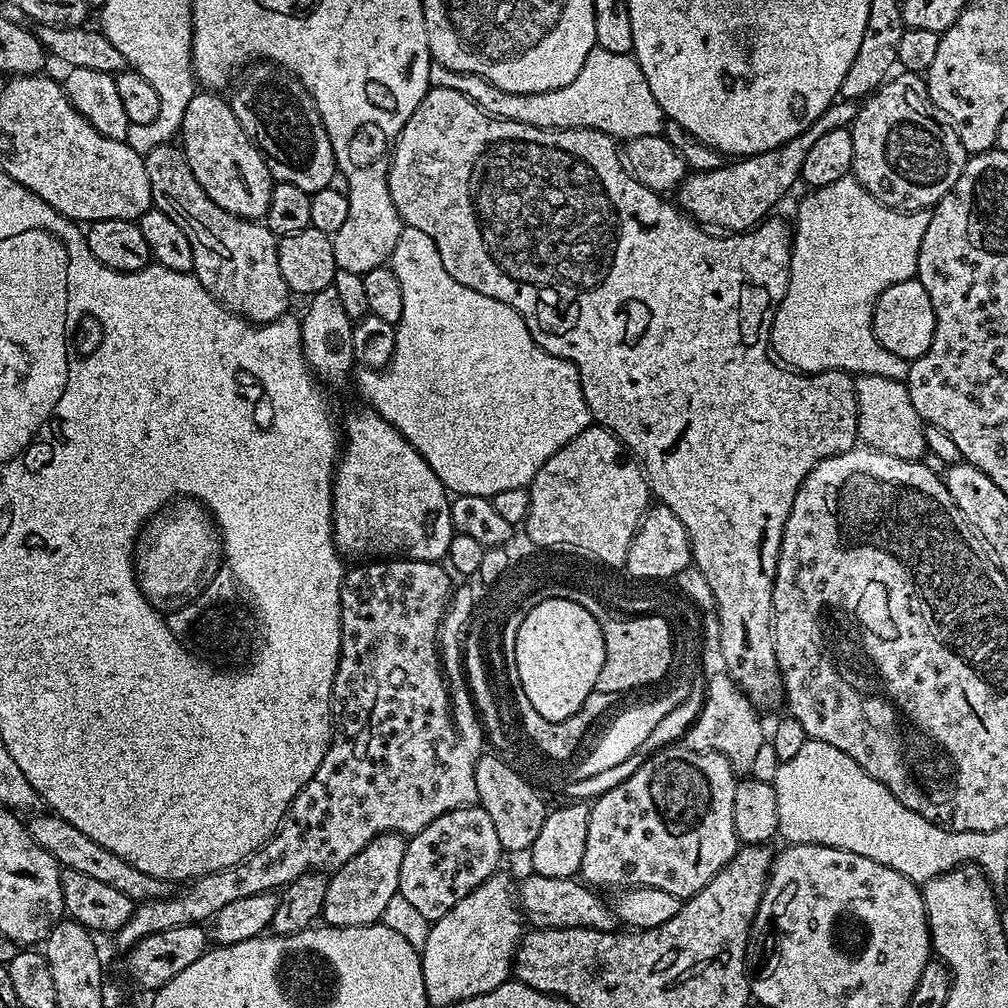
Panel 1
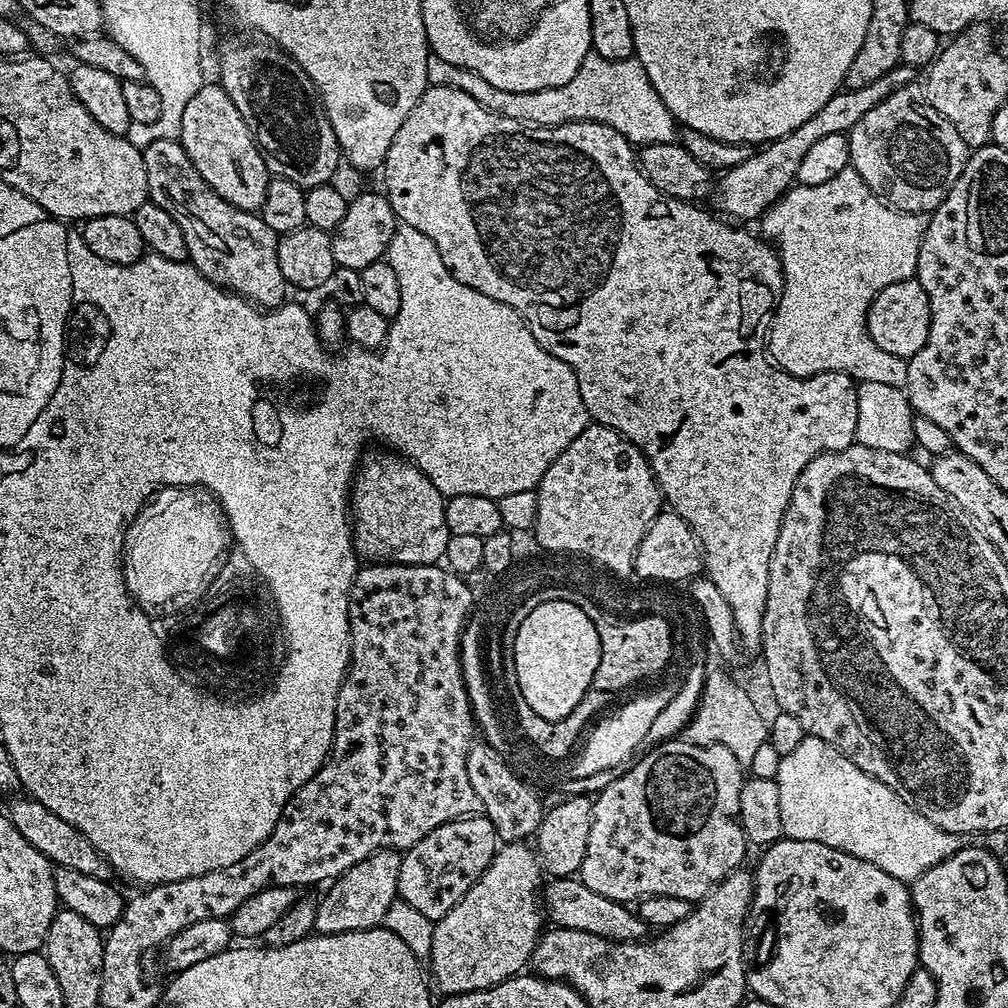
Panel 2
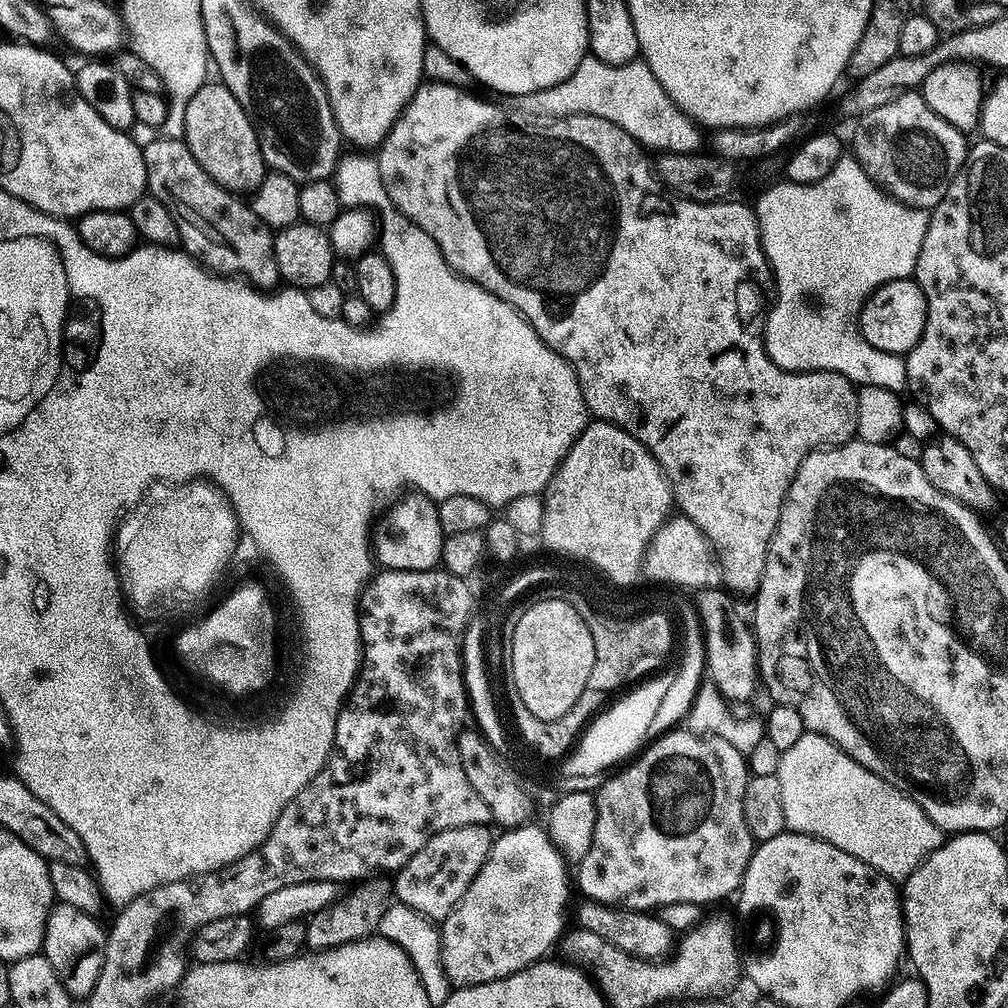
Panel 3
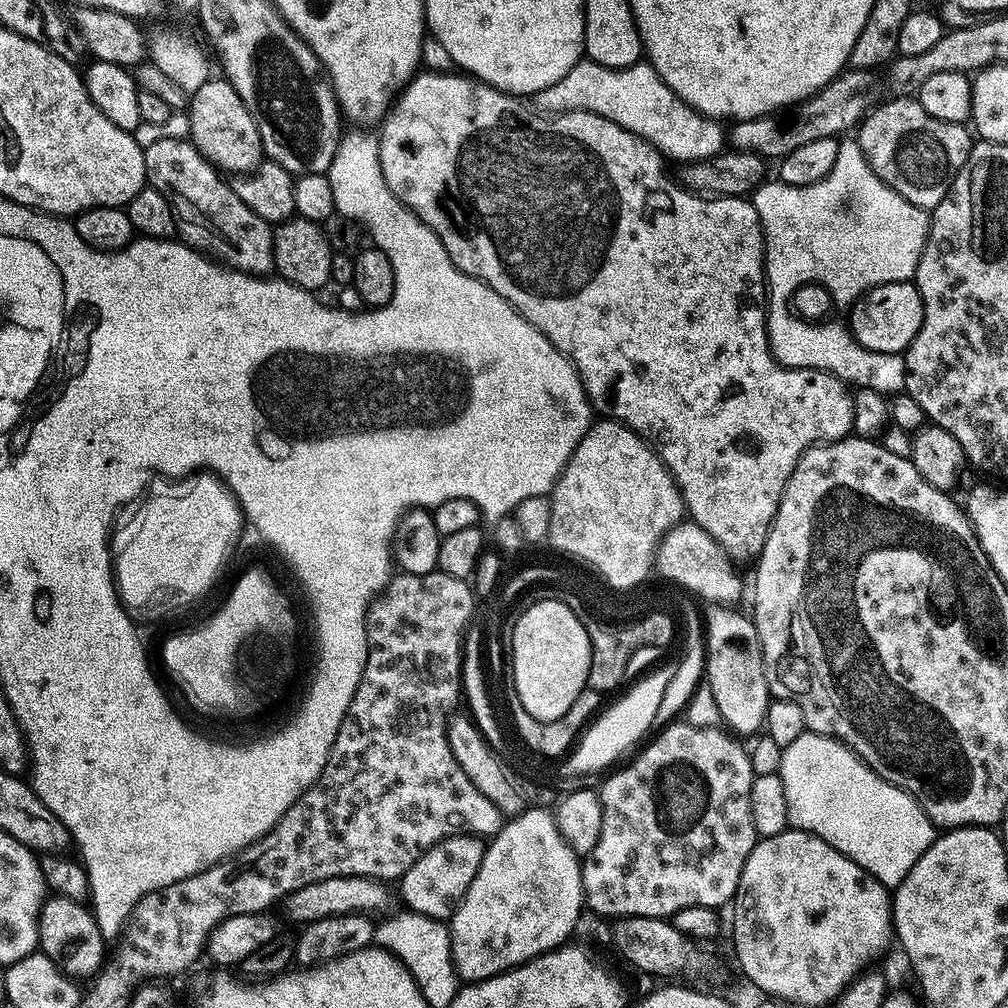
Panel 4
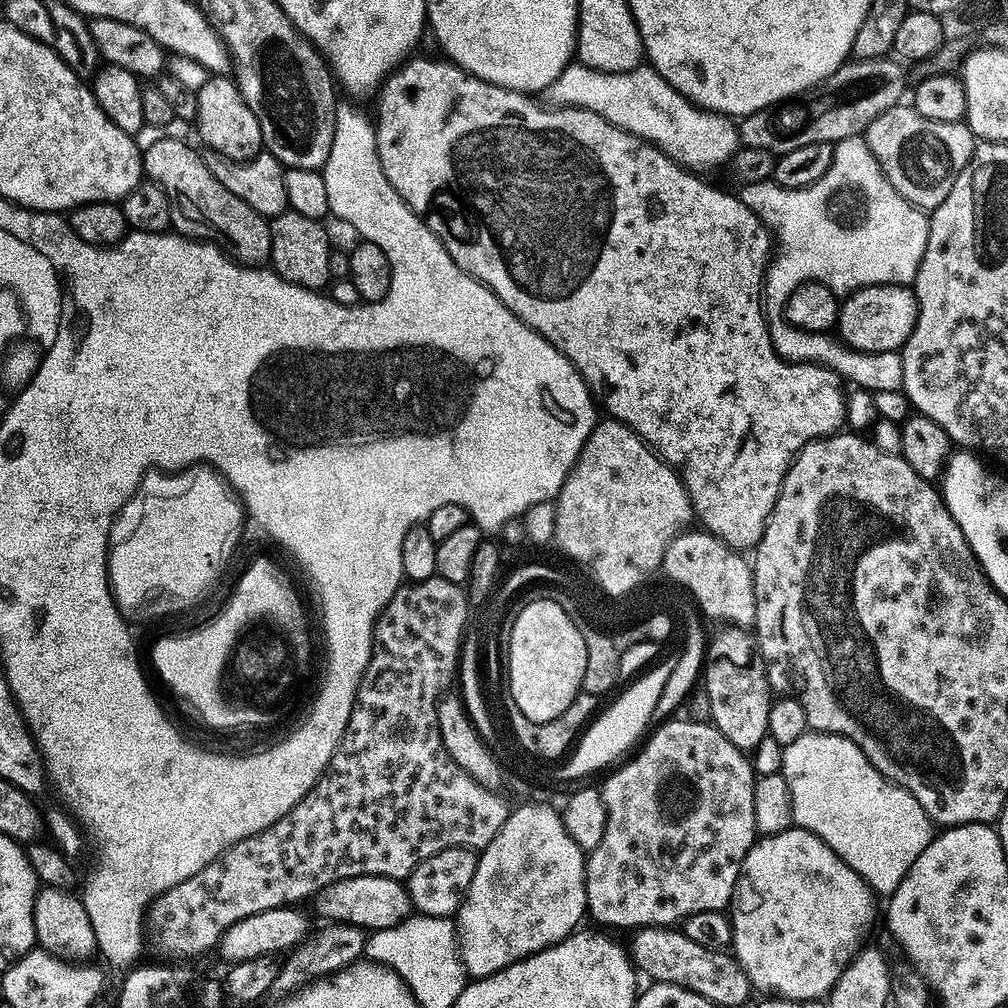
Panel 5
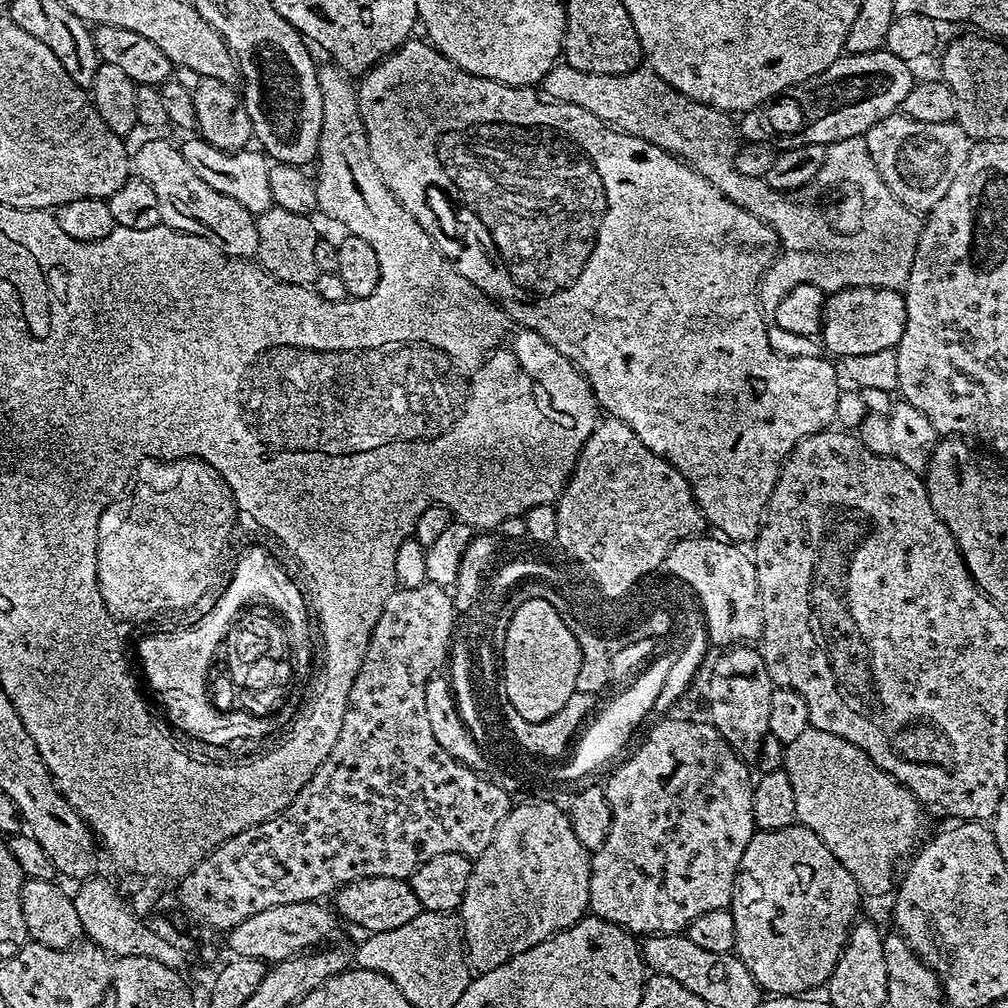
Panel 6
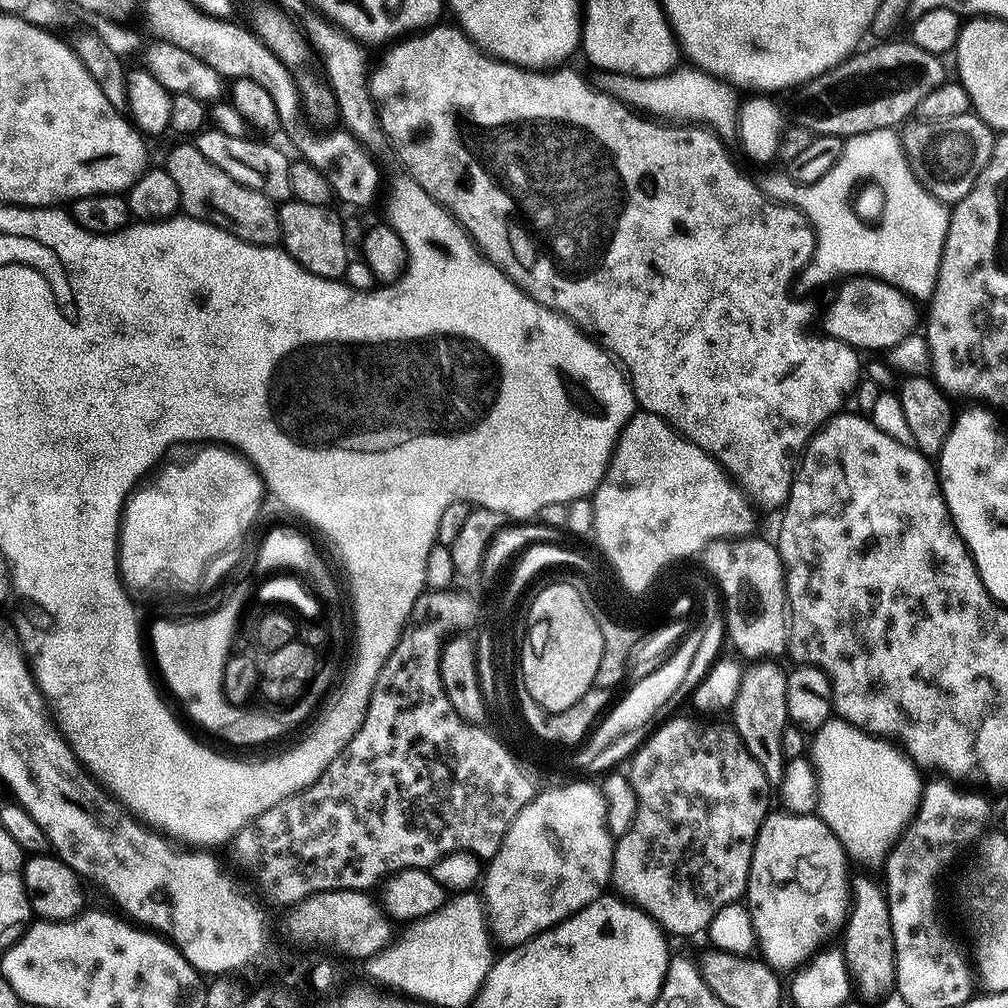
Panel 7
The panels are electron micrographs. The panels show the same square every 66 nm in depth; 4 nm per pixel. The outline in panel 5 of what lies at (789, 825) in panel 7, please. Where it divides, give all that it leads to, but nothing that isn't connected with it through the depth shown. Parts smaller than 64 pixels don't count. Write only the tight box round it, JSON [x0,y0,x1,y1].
[768,826,877,1000]

